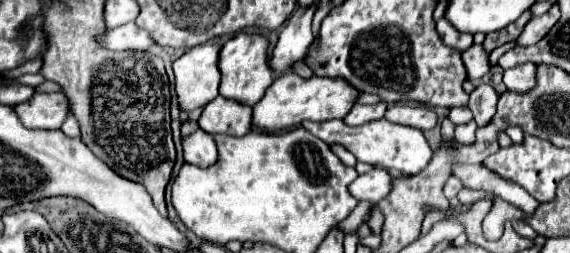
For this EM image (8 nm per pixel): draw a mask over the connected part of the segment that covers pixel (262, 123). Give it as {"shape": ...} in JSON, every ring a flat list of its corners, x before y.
{"shape":[[294,72,280,74,272,86,266,90,264,98,254,106,254,126,264,132,280,132,296,128,304,120,326,122,332,118,344,118,346,112,356,104,360,92,346,80,340,78,320,78,312,76,308,80,300,78]]}

